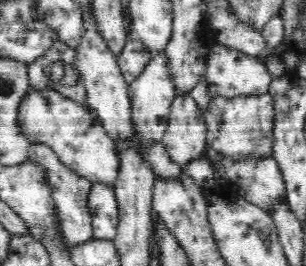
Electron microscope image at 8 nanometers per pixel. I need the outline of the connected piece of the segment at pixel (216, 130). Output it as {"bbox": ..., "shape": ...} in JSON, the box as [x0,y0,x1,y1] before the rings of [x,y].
{"bbox":[202,92,275,157],"shape":[[[268,92],[235,97],[212,93],[202,115],[208,127],[207,146],[211,150],[218,154],[232,155],[232,157],[272,156],[275,141],[273,135],[274,97]]]}

